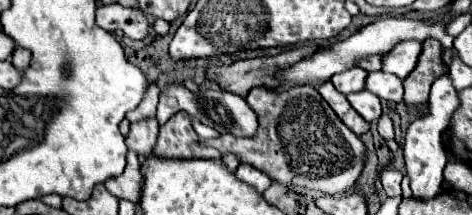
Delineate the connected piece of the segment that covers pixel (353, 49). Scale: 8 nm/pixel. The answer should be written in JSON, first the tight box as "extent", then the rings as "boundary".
{"extent":[280,18,452,86],"boundary":[[[382,18],[366,28],[362,28],[360,32],[356,32],[354,36],[350,36],[348,40],[342,40],[342,42],[336,42],[336,44],[330,44],[326,46],[322,52],[314,54],[312,58],[306,58],[302,62],[298,62],[296,66],[292,68],[286,68],[286,70],[280,70],[280,82],[282,86],[294,86],[294,84],[312,84],[312,82],[324,82],[324,80],[330,80],[330,76],[334,76],[336,72],[344,72],[352,66],[358,64],[360,58],[366,58],[370,54],[382,54],[382,52],[390,52],[396,44],[404,42],[404,40],[426,40],[426,38],[438,38],[442,42],[444,48],[452,50],[452,36],[446,34],[446,26],[448,24],[426,24],[426,20],[408,20],[408,18]]]}

